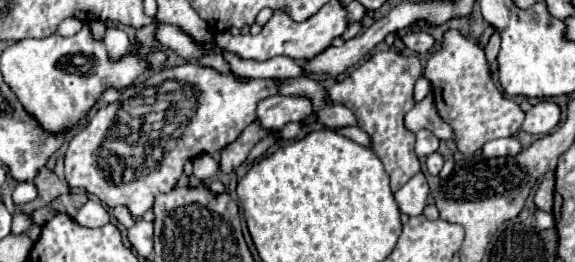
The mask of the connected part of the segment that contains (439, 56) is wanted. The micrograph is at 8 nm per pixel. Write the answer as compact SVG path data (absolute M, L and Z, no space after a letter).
M446 32L444 44L428 58L424 78L430 80L436 112L454 130L452 142L462 154L472 156L476 150L482 148L484 142L514 136L522 128L526 114L514 100L506 98L496 88L484 50L466 40L460 32Z

